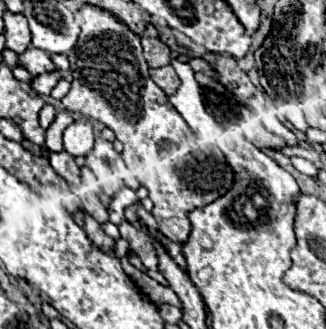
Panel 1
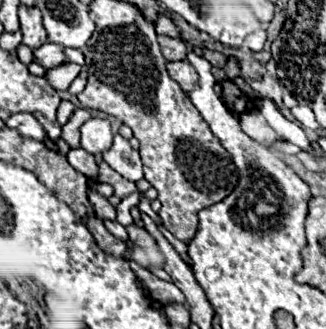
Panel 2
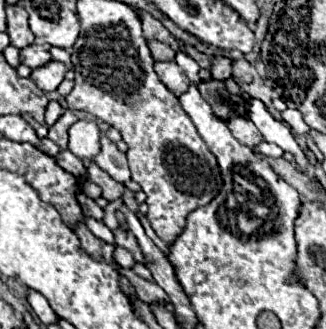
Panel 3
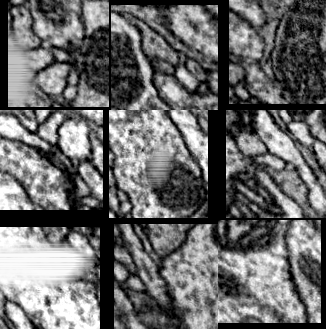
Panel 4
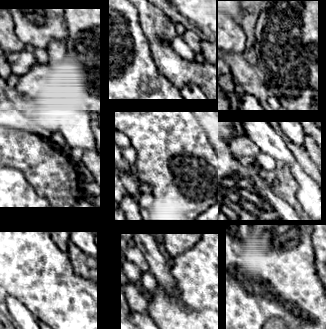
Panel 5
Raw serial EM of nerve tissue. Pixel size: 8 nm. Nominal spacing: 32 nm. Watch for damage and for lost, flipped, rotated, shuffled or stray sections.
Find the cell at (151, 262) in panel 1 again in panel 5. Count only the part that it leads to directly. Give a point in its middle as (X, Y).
(133, 255)

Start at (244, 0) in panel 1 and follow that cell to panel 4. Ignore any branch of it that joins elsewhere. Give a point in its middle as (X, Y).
(245, 3)

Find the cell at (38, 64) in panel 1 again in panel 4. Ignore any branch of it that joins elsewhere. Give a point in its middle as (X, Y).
(39, 59)

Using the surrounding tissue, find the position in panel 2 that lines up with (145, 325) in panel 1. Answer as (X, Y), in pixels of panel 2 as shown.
(154, 325)

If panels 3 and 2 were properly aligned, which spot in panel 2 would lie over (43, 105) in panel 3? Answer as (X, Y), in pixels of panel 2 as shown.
(55, 103)

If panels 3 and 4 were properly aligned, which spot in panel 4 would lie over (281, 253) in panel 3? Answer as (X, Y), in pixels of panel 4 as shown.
(268, 261)

